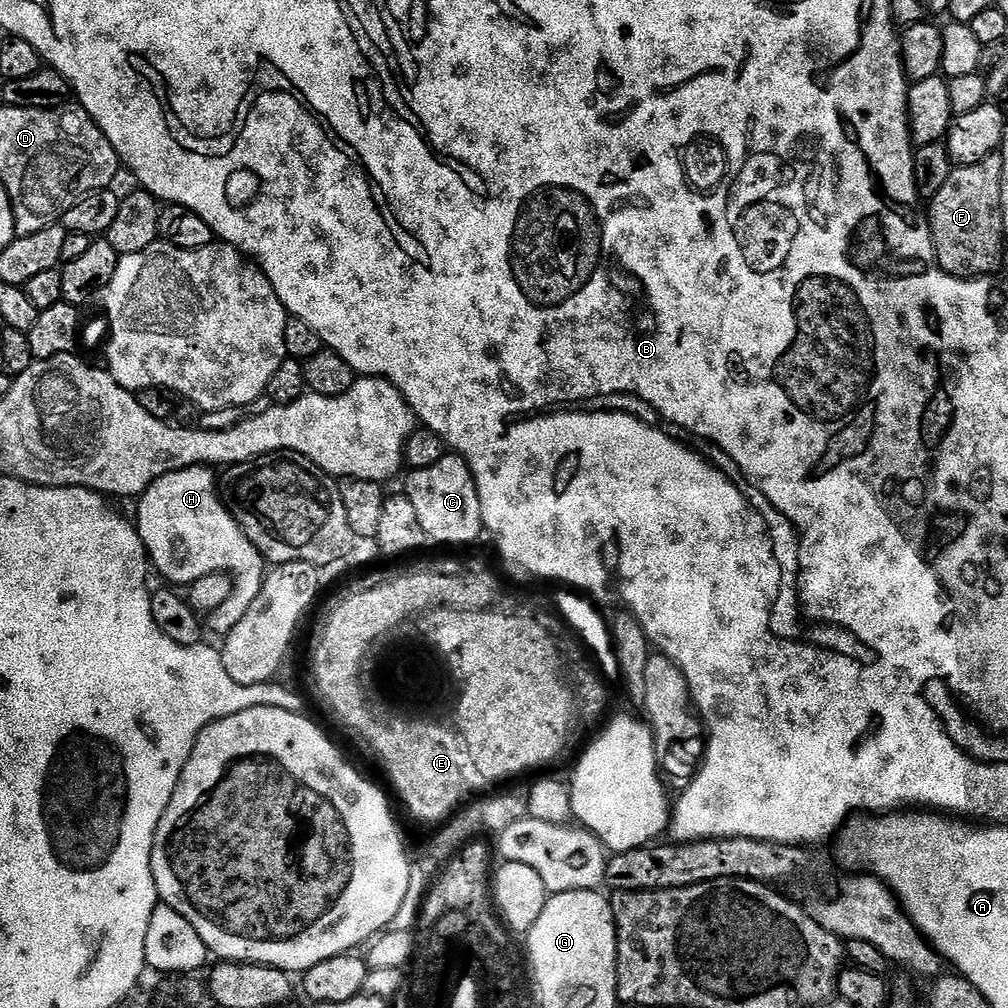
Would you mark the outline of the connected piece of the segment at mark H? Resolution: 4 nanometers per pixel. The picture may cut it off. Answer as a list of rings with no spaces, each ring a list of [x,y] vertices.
[[[200,465],[168,472],[156,479],[139,497],[134,527],[142,538],[155,575],[157,572],[162,579],[169,580],[172,583],[169,585],[187,586],[198,582],[198,578],[219,572],[231,575],[232,593],[215,612],[216,621],[212,624],[214,631],[224,634],[238,626],[254,598],[258,598],[266,575],[266,561],[225,507],[213,472]]]

